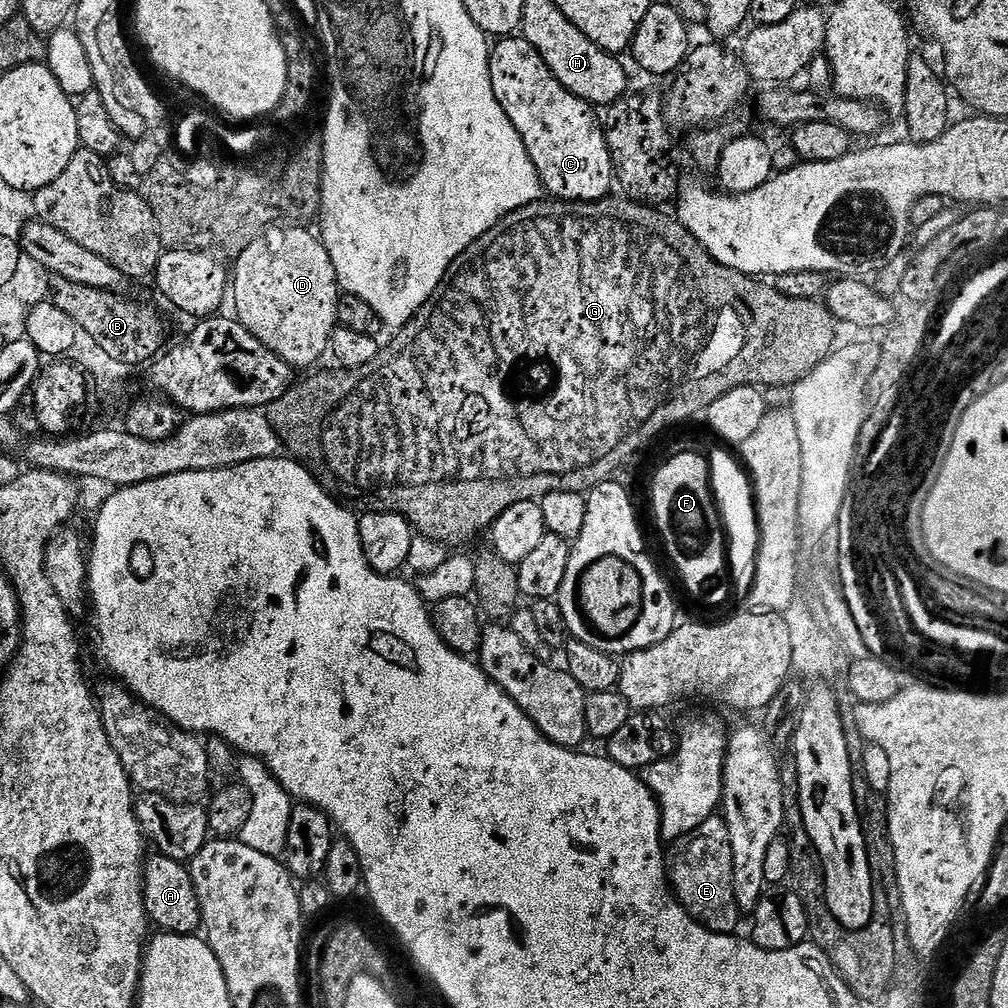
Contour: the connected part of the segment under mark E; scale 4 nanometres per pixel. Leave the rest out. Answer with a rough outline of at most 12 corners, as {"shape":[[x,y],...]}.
{"shape":[[708,819],[670,852],[670,887],[710,931],[740,924],[730,834]]}

